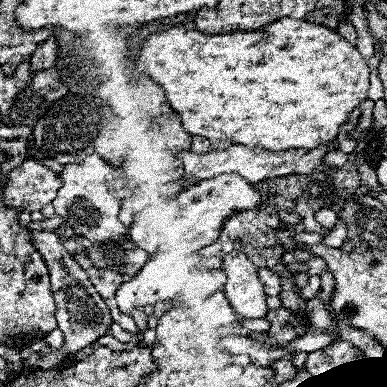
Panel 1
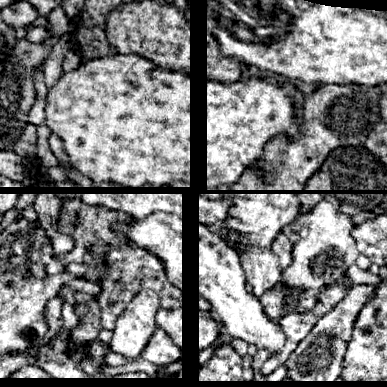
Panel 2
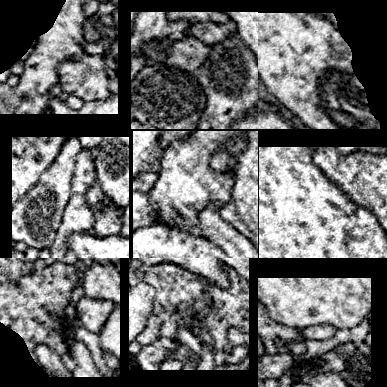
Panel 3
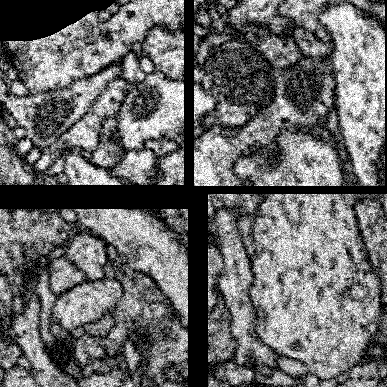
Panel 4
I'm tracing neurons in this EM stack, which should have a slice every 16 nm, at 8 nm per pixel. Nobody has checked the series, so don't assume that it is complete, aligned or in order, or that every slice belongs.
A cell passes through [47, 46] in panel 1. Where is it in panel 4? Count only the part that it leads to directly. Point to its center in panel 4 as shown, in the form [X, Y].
[308, 46]

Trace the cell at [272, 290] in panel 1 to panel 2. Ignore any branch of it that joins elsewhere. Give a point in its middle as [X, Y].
[109, 313]

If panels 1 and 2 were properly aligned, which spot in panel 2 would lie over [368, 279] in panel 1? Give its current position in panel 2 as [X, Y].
[15, 302]

